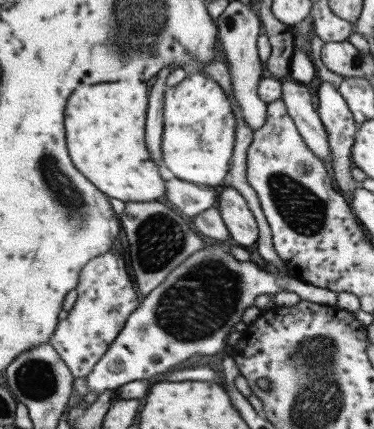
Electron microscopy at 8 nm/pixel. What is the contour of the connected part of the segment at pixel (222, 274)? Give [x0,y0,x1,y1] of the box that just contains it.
[83,245,337,394]

